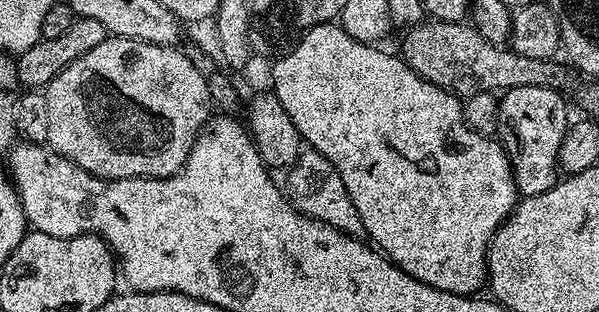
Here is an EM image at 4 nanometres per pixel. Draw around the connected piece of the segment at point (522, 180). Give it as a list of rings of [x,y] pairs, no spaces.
[[[531,85],[505,89],[499,98],[495,136],[508,156],[521,198],[542,195],[557,183],[560,148],[570,124],[564,95],[561,90],[549,89],[547,85]]]

